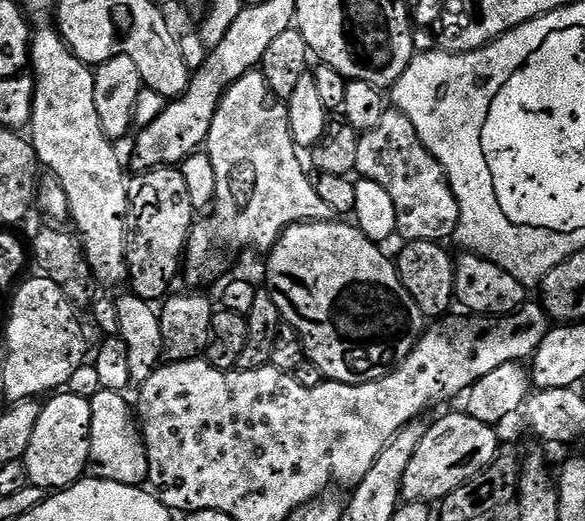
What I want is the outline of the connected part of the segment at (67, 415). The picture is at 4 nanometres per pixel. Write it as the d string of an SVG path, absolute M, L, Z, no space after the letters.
M57 393L42 406L31 445L27 445L24 457L30 484L41 487L47 493L64 491L74 483L80 483L90 466L91 449L91 405L86 396Z

